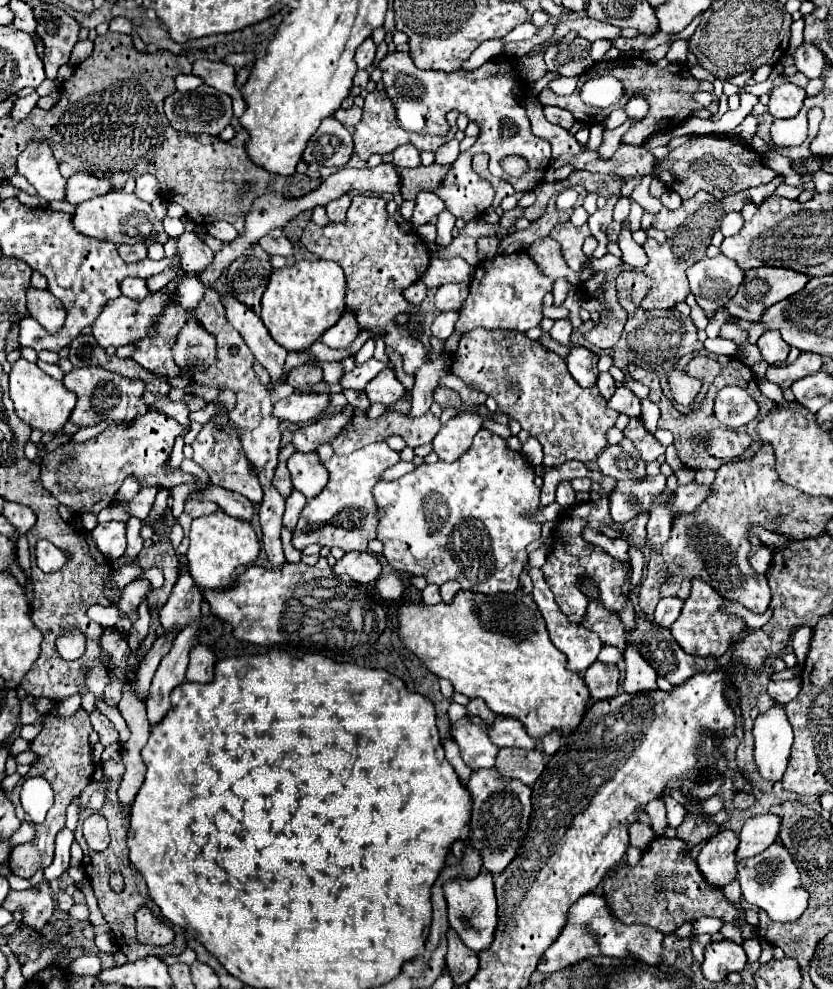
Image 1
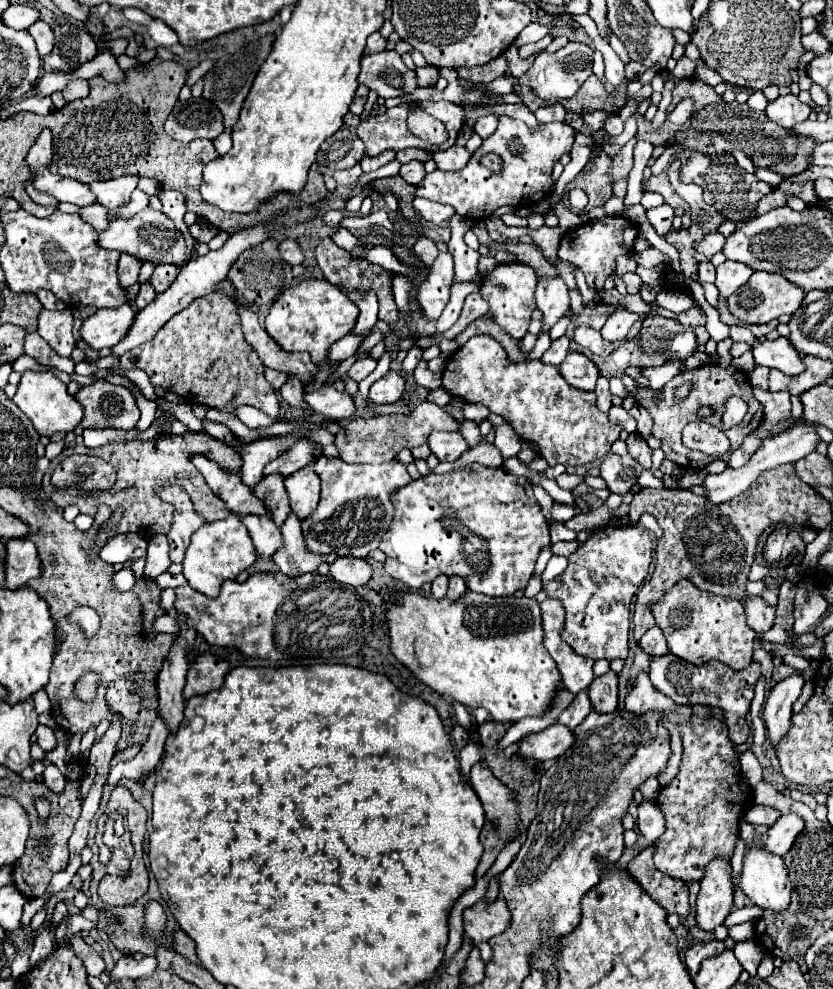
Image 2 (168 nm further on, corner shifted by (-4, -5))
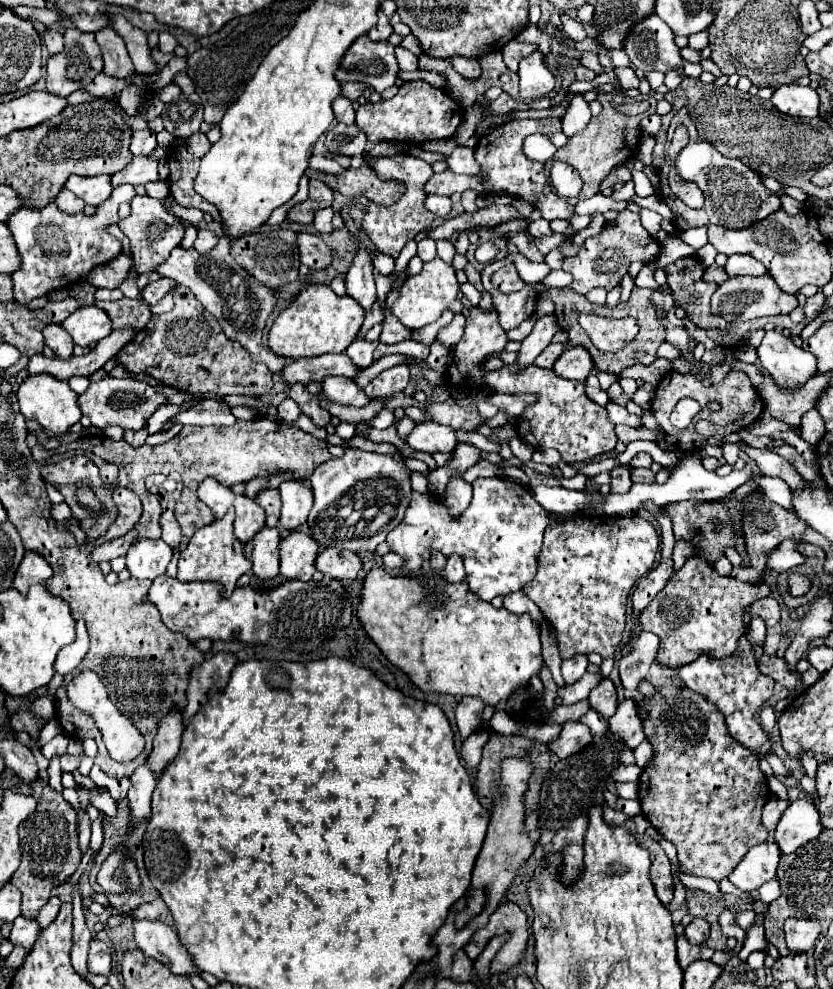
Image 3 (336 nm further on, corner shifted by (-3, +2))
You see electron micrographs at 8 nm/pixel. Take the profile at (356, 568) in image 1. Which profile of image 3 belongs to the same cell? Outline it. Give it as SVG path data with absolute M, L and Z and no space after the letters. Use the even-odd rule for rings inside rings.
M323 549L315 559L315 567L333 579L355 579L361 571L361 559L347 549Z

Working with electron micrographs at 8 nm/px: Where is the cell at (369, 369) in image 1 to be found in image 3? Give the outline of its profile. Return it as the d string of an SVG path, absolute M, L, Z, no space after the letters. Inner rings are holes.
M355 339L351 345L349 345L349 349L347 349L347 355L351 357L351 361L355 363L355 365L359 365L361 369L365 369L365 367L369 367L371 363L373 363L373 351L377 349L377 341L365 341L365 339Z

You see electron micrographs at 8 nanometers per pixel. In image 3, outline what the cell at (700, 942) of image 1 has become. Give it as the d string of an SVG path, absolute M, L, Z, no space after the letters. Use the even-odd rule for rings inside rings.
M683 935L677 937L677 963L681 969L687 969L697 959L711 959L711 955L713 955L713 951L707 945L703 945L703 947L691 945L685 941Z

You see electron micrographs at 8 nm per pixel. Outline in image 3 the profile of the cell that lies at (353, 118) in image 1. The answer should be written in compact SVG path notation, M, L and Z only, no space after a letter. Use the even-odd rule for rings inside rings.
M339 95L335 99L333 113L335 113L335 119L339 123L345 123L345 125L353 125L355 123L355 109L351 107L351 101L347 97L343 97L343 95Z

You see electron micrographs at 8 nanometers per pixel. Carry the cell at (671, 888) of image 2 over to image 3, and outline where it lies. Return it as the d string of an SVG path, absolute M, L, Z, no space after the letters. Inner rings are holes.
M657 849L655 855L655 863L651 865L651 881L657 889L657 897L663 905L669 905L669 901L673 899L673 877L671 877L671 867L669 867L669 859L663 853L663 849Z

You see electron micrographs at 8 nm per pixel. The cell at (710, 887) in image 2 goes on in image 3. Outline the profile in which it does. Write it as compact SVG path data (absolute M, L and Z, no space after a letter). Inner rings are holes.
M693 919L687 927L685 927L685 937L689 943L695 945L705 945L707 937L709 937L709 923L705 919Z

